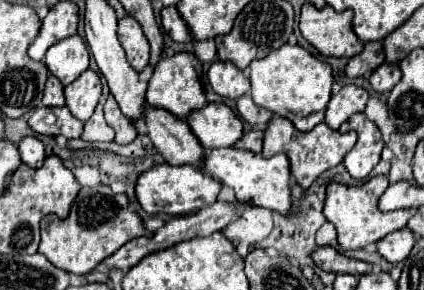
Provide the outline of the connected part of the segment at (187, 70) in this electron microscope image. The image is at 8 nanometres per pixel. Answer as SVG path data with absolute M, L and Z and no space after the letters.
M180 52L180 54L174 54L172 58L162 58L148 82L146 102L152 104L152 108L162 108L174 114L176 118L186 120L190 112L206 106L206 96L204 96L200 78L202 78L202 62L194 54Z

